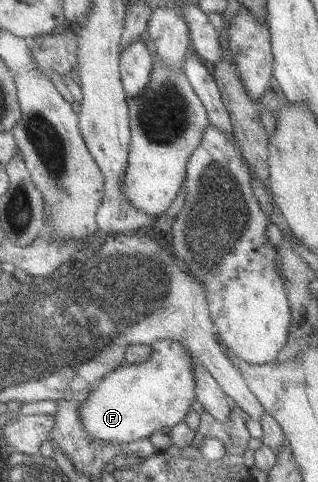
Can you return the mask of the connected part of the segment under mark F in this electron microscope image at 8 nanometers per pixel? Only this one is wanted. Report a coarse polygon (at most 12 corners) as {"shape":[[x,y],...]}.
{"shape":[[156,340],[79,402],[113,445],[180,423],[194,401],[190,352]]}

